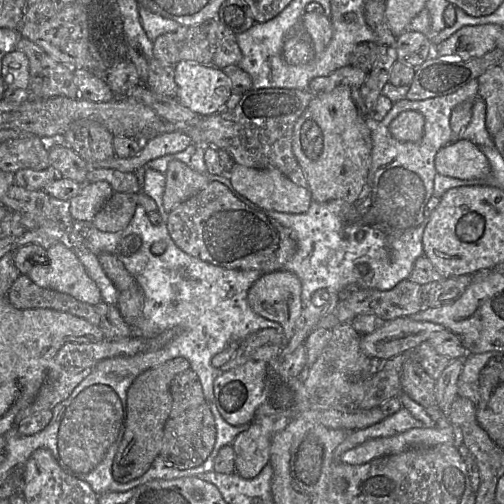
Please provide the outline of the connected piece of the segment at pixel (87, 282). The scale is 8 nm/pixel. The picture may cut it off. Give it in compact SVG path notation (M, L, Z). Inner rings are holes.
M66 240L54 243L46 253L46 263L33 266L27 275L35 284L69 294L90 305L103 302L98 285Z

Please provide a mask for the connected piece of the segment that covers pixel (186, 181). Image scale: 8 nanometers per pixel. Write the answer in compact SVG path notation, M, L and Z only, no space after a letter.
M172 159L169 162L165 176L166 185L163 204L167 214L175 206L191 198L204 189L211 181L214 181L177 159Z

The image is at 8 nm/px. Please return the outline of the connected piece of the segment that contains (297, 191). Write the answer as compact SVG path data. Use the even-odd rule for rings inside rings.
M236 164L229 174L229 179L241 195L266 210L301 214L308 211L313 201L309 189L296 185L276 168L257 169Z

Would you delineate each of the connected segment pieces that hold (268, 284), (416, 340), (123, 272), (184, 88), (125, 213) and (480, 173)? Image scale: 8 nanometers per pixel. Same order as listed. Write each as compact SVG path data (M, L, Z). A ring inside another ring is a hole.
M280 270L263 274L248 291L248 303L251 309L258 315L268 320L277 322L283 329L285 340L290 340L296 326L296 322L302 312L301 301L302 284L293 272Z
M399 317L386 321L370 334L362 335L360 350L373 360L387 361L406 351L416 350L432 334L444 329L440 324Z
M102 252L98 255L99 262L106 275L119 291L117 307L131 325L136 325L142 315L144 304L143 289L137 279L126 269L117 255Z
M180 61L174 66L174 69L175 82L178 86L176 98L183 106L198 115L210 116L219 113L232 94L230 77L213 62Z
M114 192L96 214L92 220L92 225L102 232L122 231L131 222L138 205L142 205L147 213L158 210L155 200L144 192Z
M467 139L452 141L435 156L437 173L460 180L487 178L491 173L489 160L480 147Z

